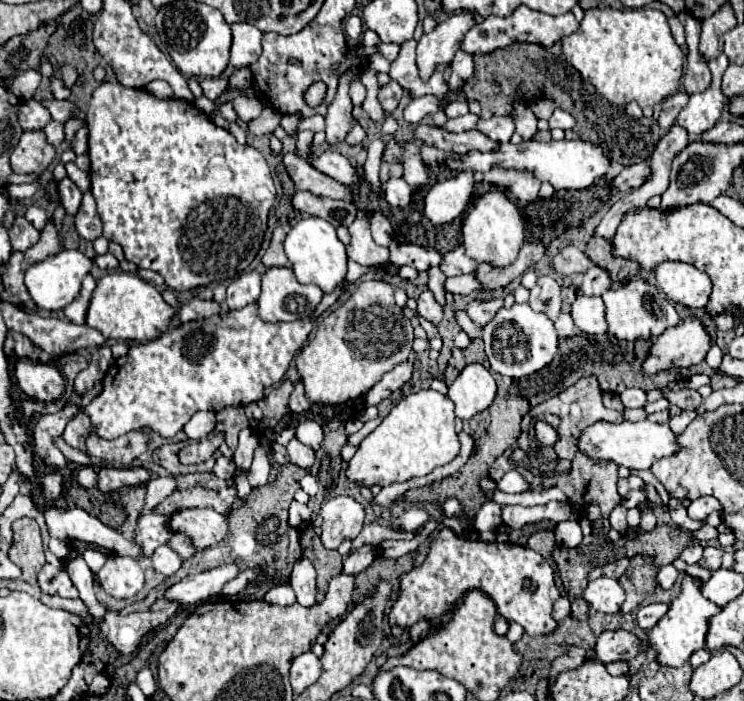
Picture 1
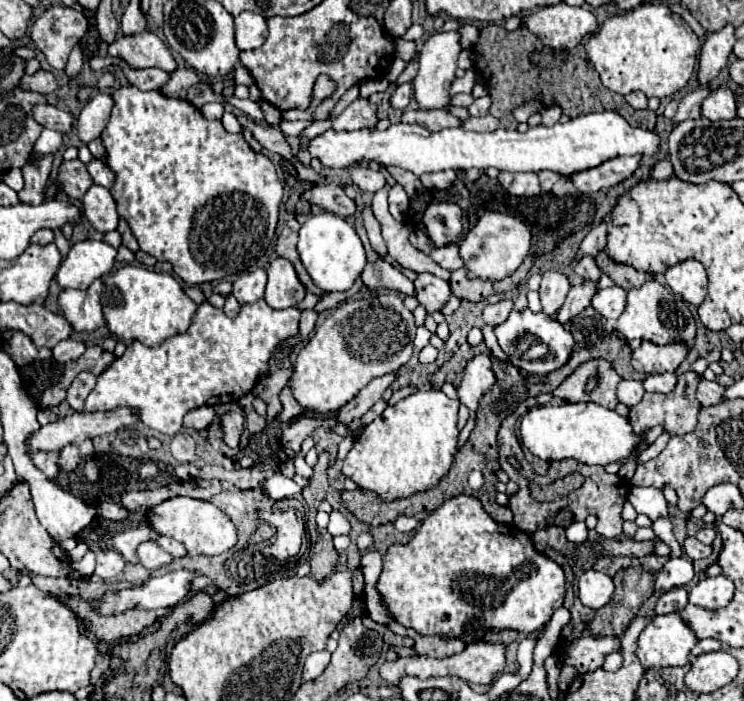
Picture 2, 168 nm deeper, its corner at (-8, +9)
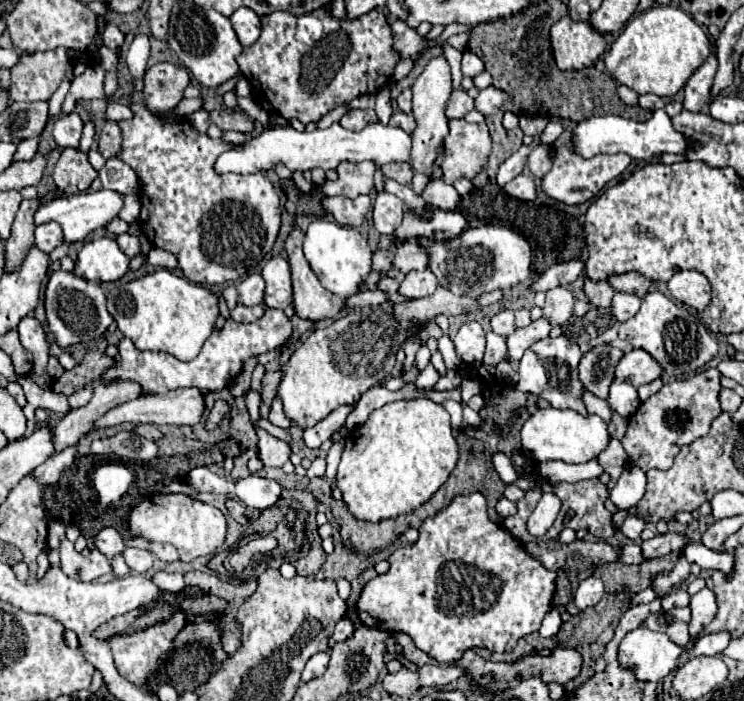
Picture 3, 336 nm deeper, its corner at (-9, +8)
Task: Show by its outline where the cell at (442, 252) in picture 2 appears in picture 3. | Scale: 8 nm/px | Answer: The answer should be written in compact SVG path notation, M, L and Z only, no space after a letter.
M411 240L411 242L403 242L397 252L395 252L395 260L393 264L403 272L409 274L411 270L427 270L429 268L429 252L425 246L421 246L419 242Z

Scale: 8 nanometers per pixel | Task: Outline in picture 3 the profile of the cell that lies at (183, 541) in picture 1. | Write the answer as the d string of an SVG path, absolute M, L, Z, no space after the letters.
M147 542L147 550L153 552L159 560L163 562L175 562L179 560L179 554L177 554L177 548L171 546L171 544L161 544L161 542Z

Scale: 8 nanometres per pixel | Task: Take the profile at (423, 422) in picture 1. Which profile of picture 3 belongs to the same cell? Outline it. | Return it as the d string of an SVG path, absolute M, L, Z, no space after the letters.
M411 398L411 400L399 400L399 402L391 402L391 404L385 404L381 410L373 410L373 414L369 416L369 420L359 426L357 430L351 430L349 436L345 438L345 450L343 450L343 456L341 456L341 464L339 464L339 470L337 470L337 486L341 488L343 492L343 500L347 502L349 510L353 512L353 516L357 516L359 520L369 520L369 522L379 522L379 520L385 520L385 518L395 518L399 514L407 514L407 512L413 512L417 506L421 506L423 502L427 502L449 478L449 474L453 472L455 464L457 464L457 458L459 458L459 448L457 448L457 442L451 434L451 422L449 422L449 412L445 410L443 404L437 404L429 398Z

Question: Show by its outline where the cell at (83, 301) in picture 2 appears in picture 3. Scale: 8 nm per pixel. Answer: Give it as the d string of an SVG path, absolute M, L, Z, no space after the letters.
M53 272L45 290L45 310L49 330L55 334L55 340L61 348L69 348L77 342L89 342L99 338L109 328L111 314L105 308L105 294L99 284L85 282L73 272Z

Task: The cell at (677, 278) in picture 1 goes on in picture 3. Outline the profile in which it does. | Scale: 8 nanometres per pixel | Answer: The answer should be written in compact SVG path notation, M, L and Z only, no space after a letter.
M679 270L667 282L669 292L675 300L703 312L705 306L711 302L711 284L705 274L697 270Z

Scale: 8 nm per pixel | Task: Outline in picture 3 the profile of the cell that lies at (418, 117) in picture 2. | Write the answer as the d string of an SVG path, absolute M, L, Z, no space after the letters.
M397 112L391 116L389 120L391 126L397 126L397 128L403 128L405 132L413 132L417 128L417 122L415 122L415 116L413 114L405 114L405 112Z

